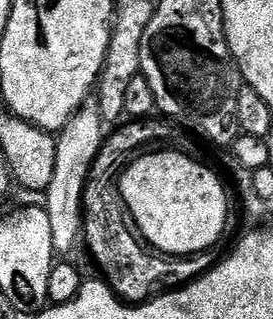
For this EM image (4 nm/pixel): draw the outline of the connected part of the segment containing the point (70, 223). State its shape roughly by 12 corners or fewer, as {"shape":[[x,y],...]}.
{"shape":[[87,101],[56,135],[44,192],[52,245],[80,243],[82,198],[104,120]]}

